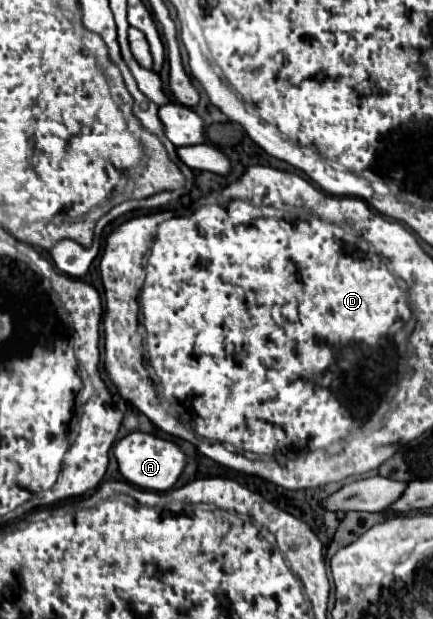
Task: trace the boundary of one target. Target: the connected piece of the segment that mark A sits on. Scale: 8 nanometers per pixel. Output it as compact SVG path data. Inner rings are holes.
M132 432L132 434L124 436L114 446L114 456L118 460L120 474L130 484L134 484L138 488L146 488L146 490L156 490L156 492L170 490L186 466L186 456L174 442L162 440L152 434L144 434L144 432Z

